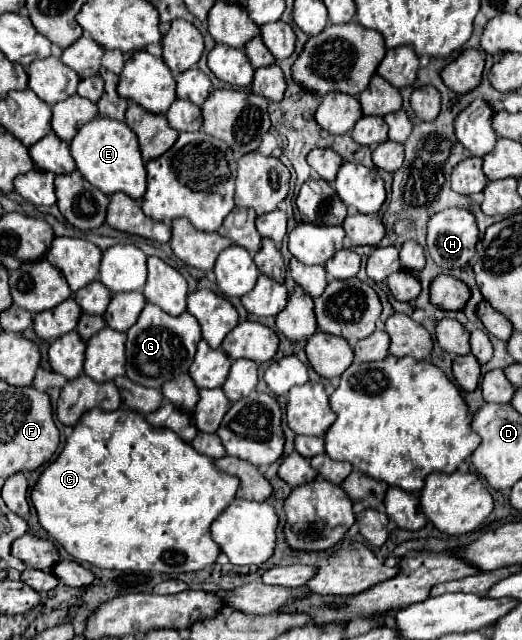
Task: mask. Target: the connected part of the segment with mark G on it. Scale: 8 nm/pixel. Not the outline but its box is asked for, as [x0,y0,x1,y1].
[127,304,201,388]

